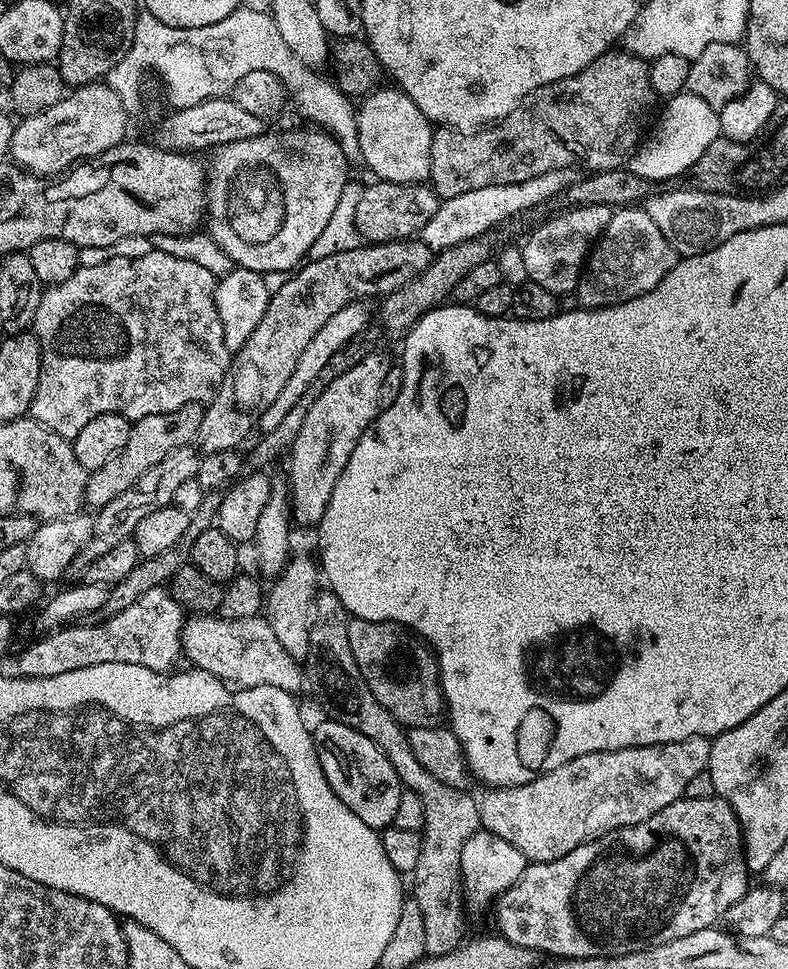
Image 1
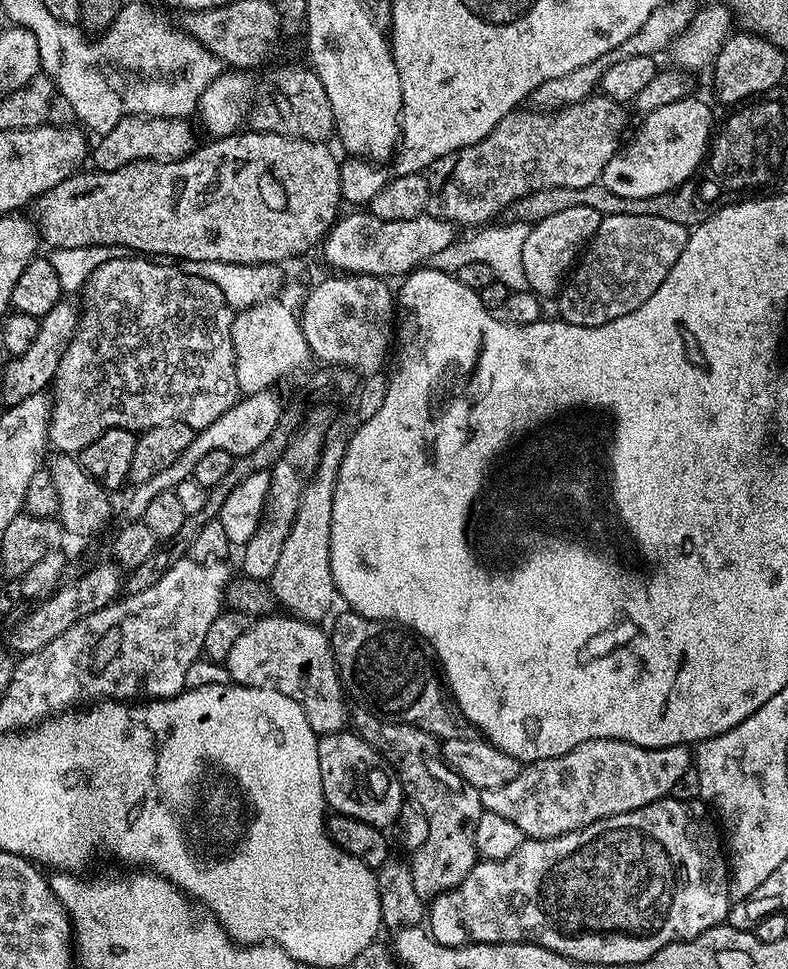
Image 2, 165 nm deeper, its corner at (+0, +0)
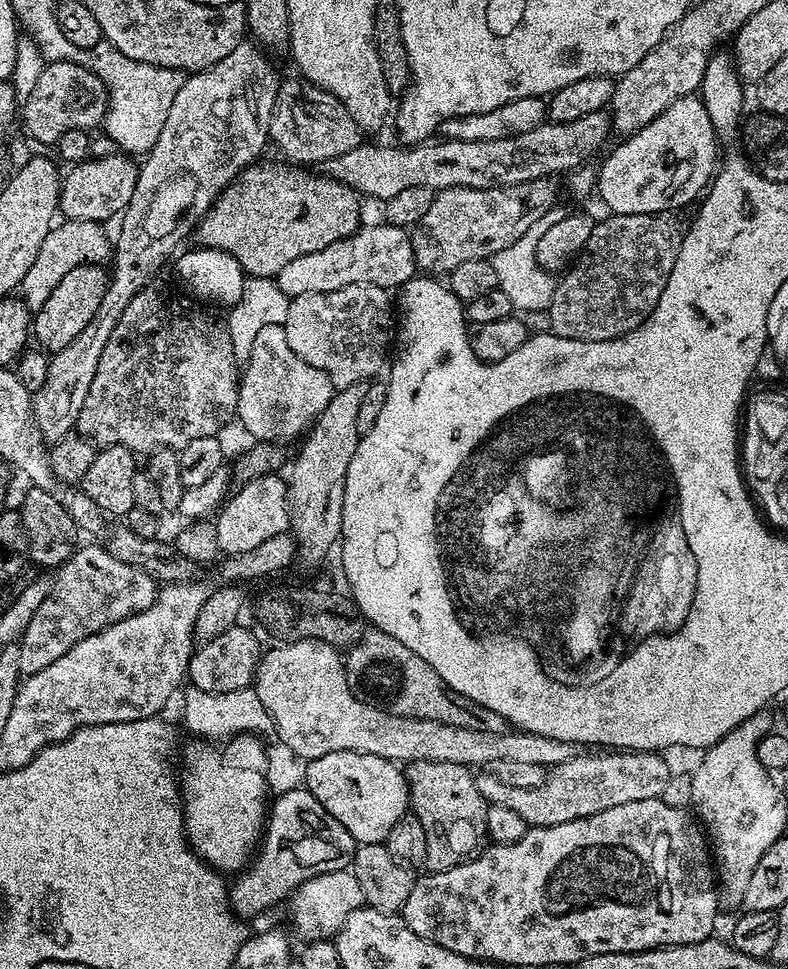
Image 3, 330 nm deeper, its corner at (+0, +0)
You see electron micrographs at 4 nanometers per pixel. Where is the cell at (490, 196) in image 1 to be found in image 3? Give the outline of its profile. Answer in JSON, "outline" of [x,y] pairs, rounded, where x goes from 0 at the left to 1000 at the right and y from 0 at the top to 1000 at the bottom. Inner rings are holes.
{"outline":[[[484,229],[472,231],[468,235],[453,235],[447,244],[414,254],[414,258],[398,258],[398,262],[383,262],[383,266],[373,266],[373,270],[367,270],[348,288],[353,299],[372,308],[386,303],[433,299],[437,295],[454,291],[503,299],[529,284],[529,281],[522,243],[503,231]]]}

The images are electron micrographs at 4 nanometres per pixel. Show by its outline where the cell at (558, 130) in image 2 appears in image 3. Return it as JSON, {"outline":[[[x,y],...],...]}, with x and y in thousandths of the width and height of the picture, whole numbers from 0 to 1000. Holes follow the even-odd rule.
{"outline":[[[701,184],[674,186],[641,194],[567,194],[552,199],[546,208],[546,217],[525,233],[522,240],[523,257],[529,278],[538,283],[567,283],[585,270],[617,268],[631,264],[642,254],[657,250],[679,231],[687,230],[690,222],[706,211],[706,189]]]}

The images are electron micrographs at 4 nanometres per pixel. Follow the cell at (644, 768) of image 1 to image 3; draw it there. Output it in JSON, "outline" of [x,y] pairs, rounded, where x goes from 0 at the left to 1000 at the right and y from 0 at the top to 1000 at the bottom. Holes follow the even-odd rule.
{"outline":[[[766,774],[763,780],[734,778],[723,786],[713,786],[694,794],[688,811],[642,811],[623,796],[614,795],[604,801],[607,819],[619,830],[642,832],[654,836],[678,854],[713,852],[713,848],[728,848],[764,836],[775,836],[778,832],[789,832],[794,828],[835,826],[845,807],[855,800],[854,794],[841,784],[838,776],[793,776],[791,774]]]}

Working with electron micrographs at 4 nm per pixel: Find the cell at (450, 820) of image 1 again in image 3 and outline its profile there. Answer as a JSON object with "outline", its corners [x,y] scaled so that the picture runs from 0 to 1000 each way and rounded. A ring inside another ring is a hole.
{"outline":[[[524,784],[516,789],[520,837],[541,857],[541,890],[543,900],[571,898],[608,883],[617,871],[617,836],[619,830],[607,819],[604,801],[576,786]]]}

